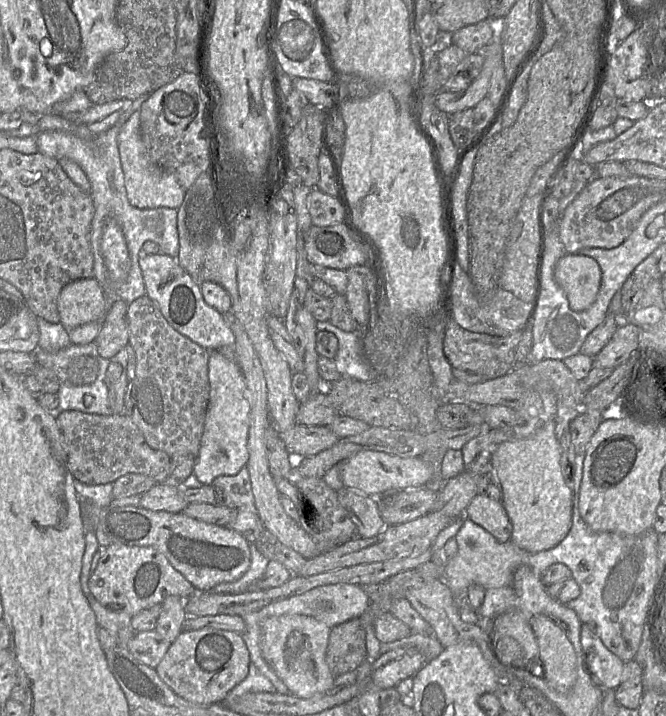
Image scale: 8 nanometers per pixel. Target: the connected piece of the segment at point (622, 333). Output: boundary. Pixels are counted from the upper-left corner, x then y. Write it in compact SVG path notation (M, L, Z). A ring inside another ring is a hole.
M619 326L611 340L593 358L593 367L616 369L627 362L639 350L639 334L636 326Z

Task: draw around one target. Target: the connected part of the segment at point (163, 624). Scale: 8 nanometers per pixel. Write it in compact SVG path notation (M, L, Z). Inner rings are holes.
M168 596L162 602L159 616L156 618L156 632L172 643L182 630L186 613L184 601L177 596Z

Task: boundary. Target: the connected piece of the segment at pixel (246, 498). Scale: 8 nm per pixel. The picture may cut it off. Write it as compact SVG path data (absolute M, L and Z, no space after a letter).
M246 465L235 475L216 477L211 485L220 494L222 503L219 505L229 508L239 508L243 505L254 506L254 495Z

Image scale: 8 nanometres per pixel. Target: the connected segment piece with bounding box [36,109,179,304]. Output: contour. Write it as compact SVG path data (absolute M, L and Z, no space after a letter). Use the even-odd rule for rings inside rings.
M121 109L102 120L88 124L88 129L94 134L91 138L84 139L64 131L46 130L36 135L36 142L38 153L58 161L66 158L75 162L81 167L90 182L90 195L95 208L91 224L91 249L94 258L93 278L100 284L106 283L107 277L106 267L100 253L103 228L109 219L115 220L120 226L127 244L131 266L126 281L117 289L117 296L129 304L146 294L139 265L139 252L143 244L148 240L154 241L160 246L164 254L177 258L179 236L177 229L178 209L168 207L140 209L129 202L117 141L121 125L116 125L116 123L122 112Z

